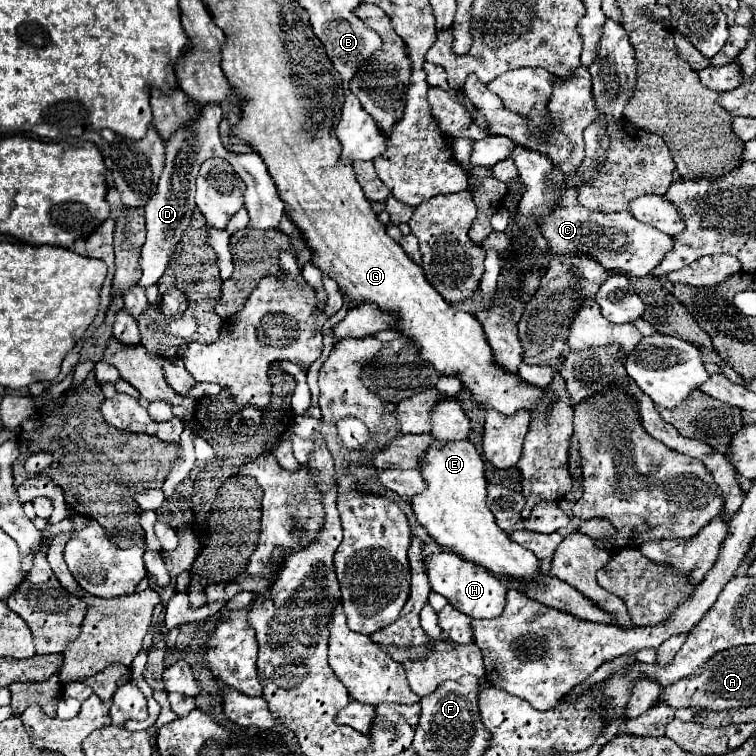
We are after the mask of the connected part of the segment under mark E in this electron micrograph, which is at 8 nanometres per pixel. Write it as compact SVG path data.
M433 439L419 463L425 489L413 495L411 507L419 525L447 551L485 567L491 573L531 581L541 575L537 557L525 547L513 543L509 535L495 525L493 513L487 509L487 479L483 461L471 441L439 441Z

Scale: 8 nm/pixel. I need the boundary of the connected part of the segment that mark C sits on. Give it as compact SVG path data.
M565 189L559 201L555 203L555 209L537 223L541 235L547 239L551 257L557 255L595 257L595 261L599 261L599 265L605 267L607 271L623 273L627 277L649 275L673 245L673 239L669 235L661 233L659 229L653 229L651 225L637 221L627 211L599 213L581 207L575 189Z

